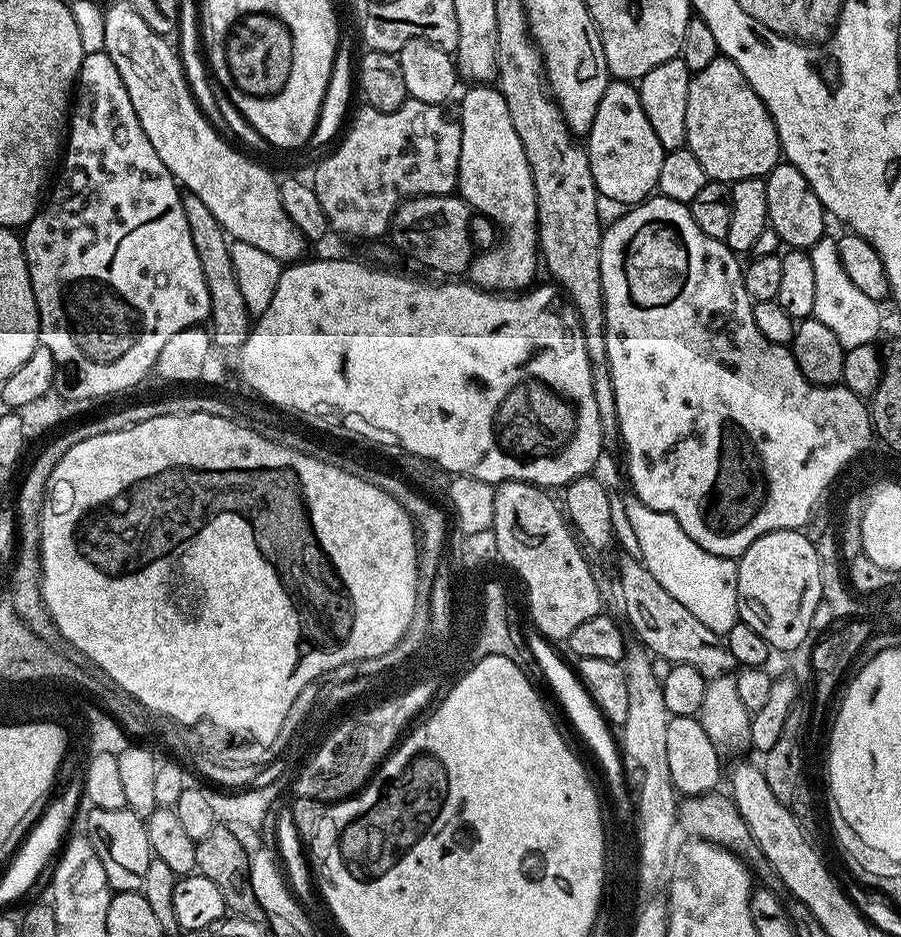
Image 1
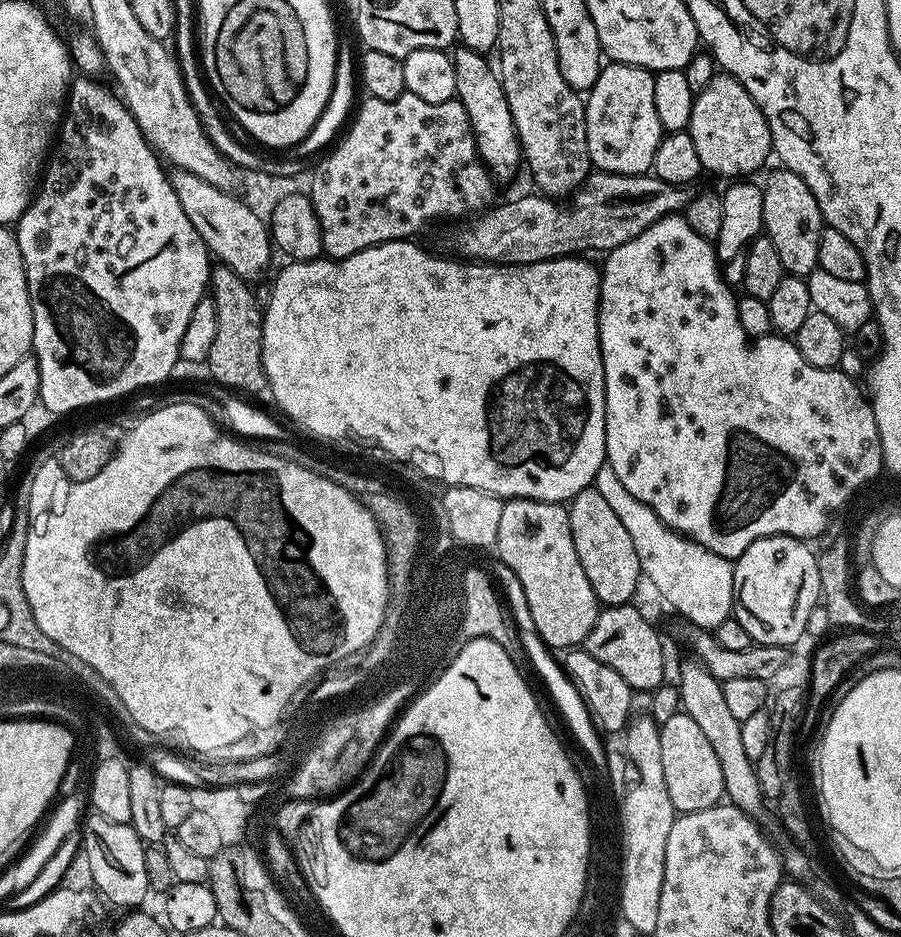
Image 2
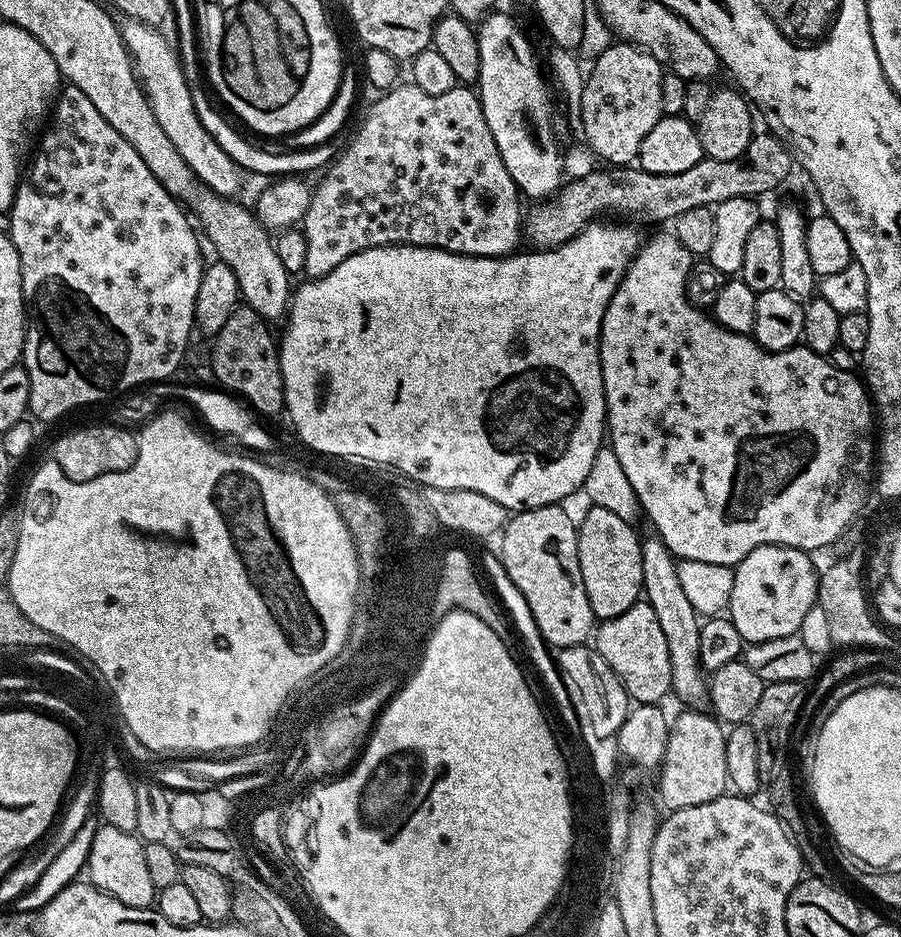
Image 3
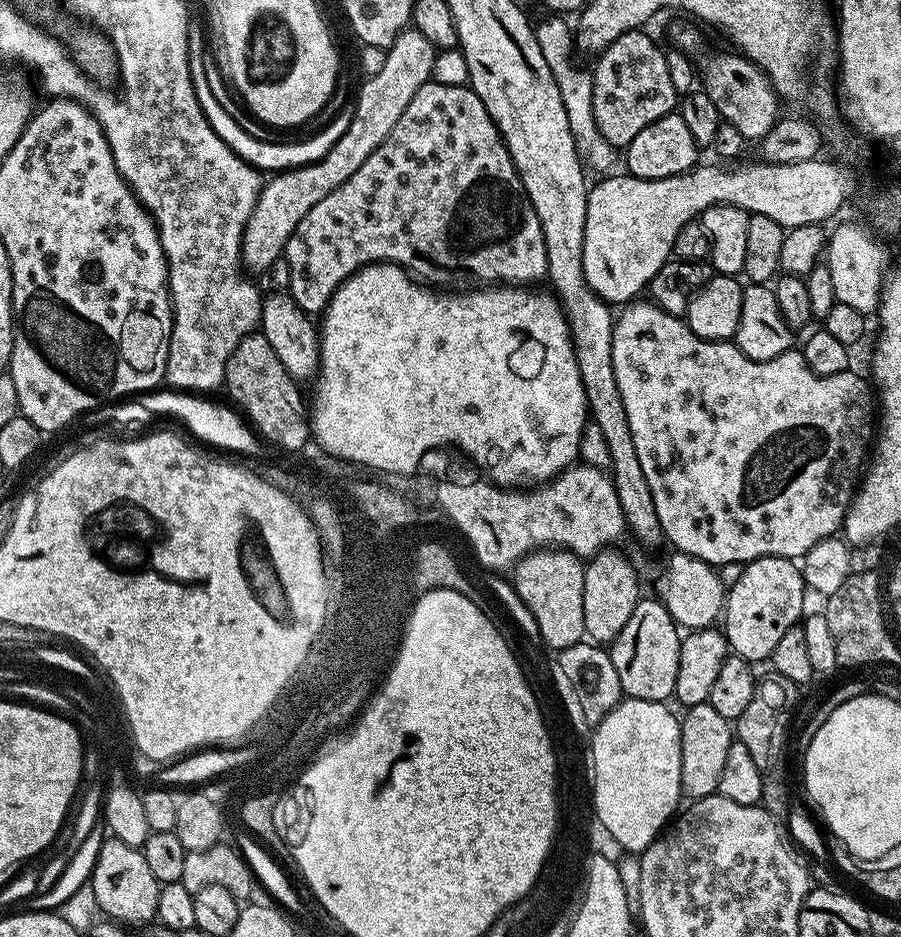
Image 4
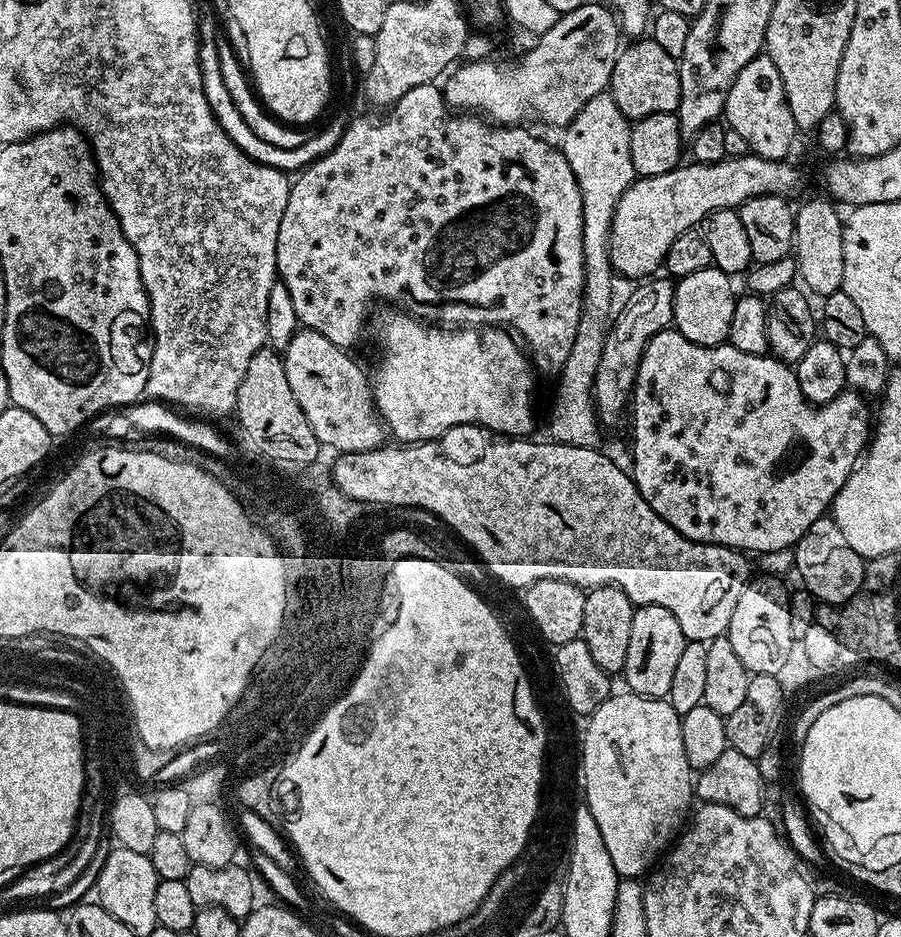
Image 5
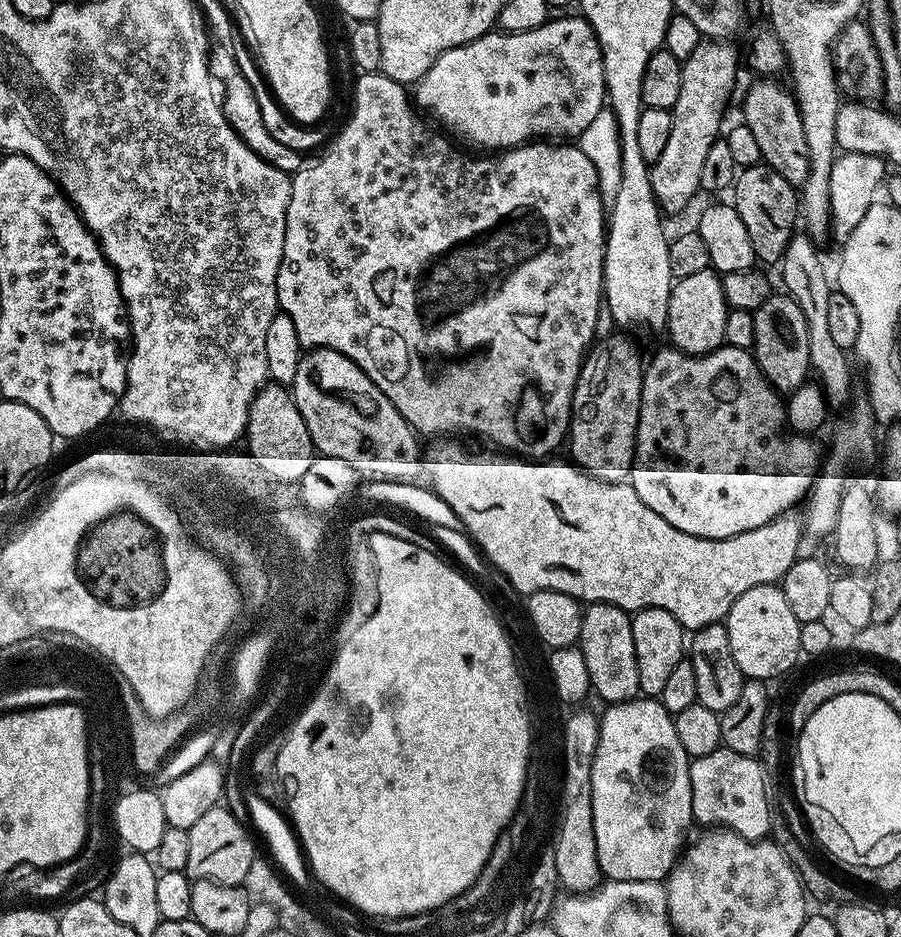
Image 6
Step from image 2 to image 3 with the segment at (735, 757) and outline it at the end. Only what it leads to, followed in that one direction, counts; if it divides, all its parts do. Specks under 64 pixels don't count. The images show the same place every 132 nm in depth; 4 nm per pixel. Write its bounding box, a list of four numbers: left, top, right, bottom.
[641,538,709,701]

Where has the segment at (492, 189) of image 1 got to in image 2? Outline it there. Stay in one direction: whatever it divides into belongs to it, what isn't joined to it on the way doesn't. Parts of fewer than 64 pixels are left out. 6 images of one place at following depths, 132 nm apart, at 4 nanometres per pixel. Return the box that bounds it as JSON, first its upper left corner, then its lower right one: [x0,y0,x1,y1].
[451,47,522,181]

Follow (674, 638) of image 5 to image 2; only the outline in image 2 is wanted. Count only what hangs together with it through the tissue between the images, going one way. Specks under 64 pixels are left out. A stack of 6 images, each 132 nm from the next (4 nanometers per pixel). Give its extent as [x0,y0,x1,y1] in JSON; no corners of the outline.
[582,602,666,694]

